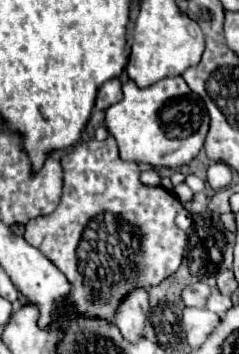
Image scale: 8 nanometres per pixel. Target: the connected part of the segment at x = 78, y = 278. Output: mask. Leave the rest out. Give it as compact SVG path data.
M113 136L103 142L91 140L77 144L73 152L61 158L61 166L65 172L61 202L55 212L27 222L25 240L41 250L67 276L67 280L73 284L69 302L73 302L79 312L111 320L121 298L131 288L155 286L179 268L187 246L187 236L181 228L175 226L175 216L183 206L165 188L145 186L139 180L139 164L119 158Z

